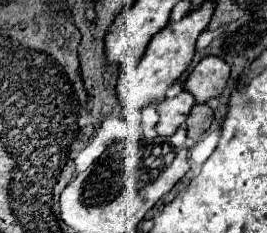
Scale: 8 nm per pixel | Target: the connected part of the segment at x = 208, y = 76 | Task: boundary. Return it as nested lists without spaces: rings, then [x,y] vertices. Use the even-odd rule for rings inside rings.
[[[206,56],[194,70],[188,74],[182,88],[190,92],[196,102],[208,102],[222,94],[226,82],[230,78],[230,66],[218,56]]]

